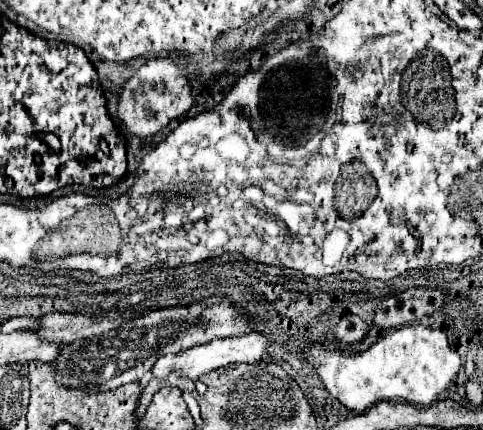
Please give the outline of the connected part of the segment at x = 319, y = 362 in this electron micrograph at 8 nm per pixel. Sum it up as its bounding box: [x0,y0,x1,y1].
[304,326,460,412]

